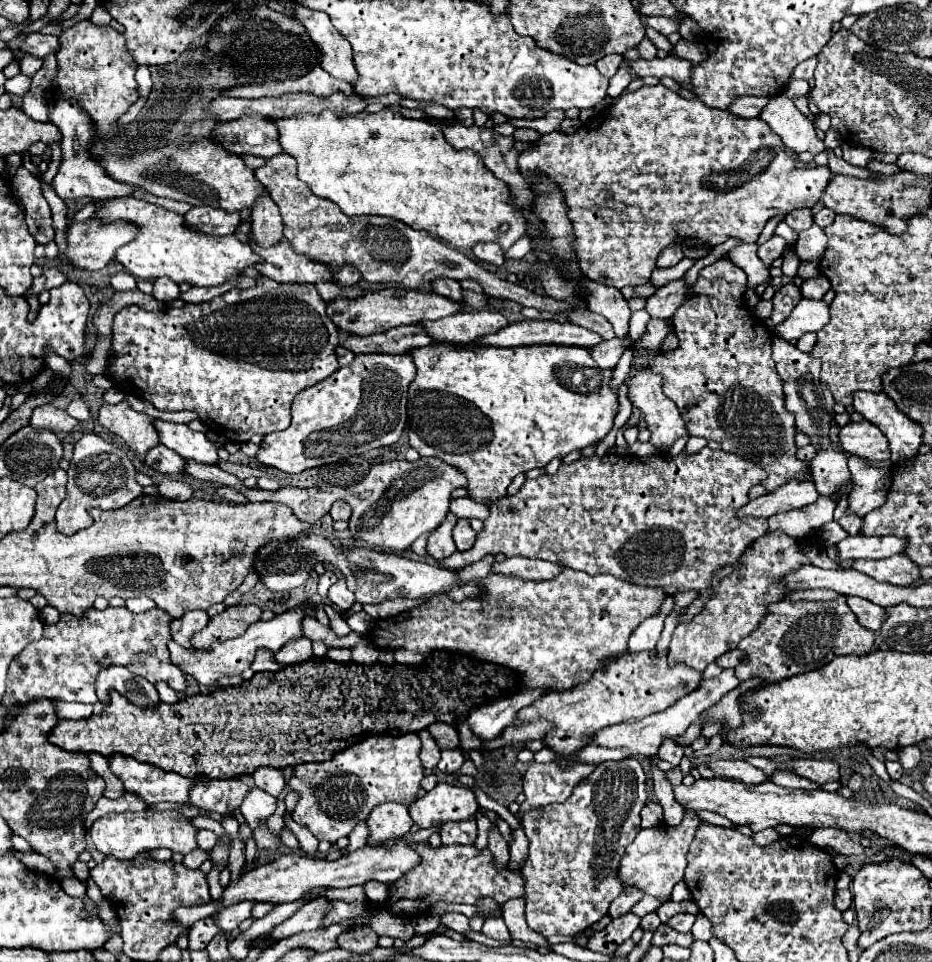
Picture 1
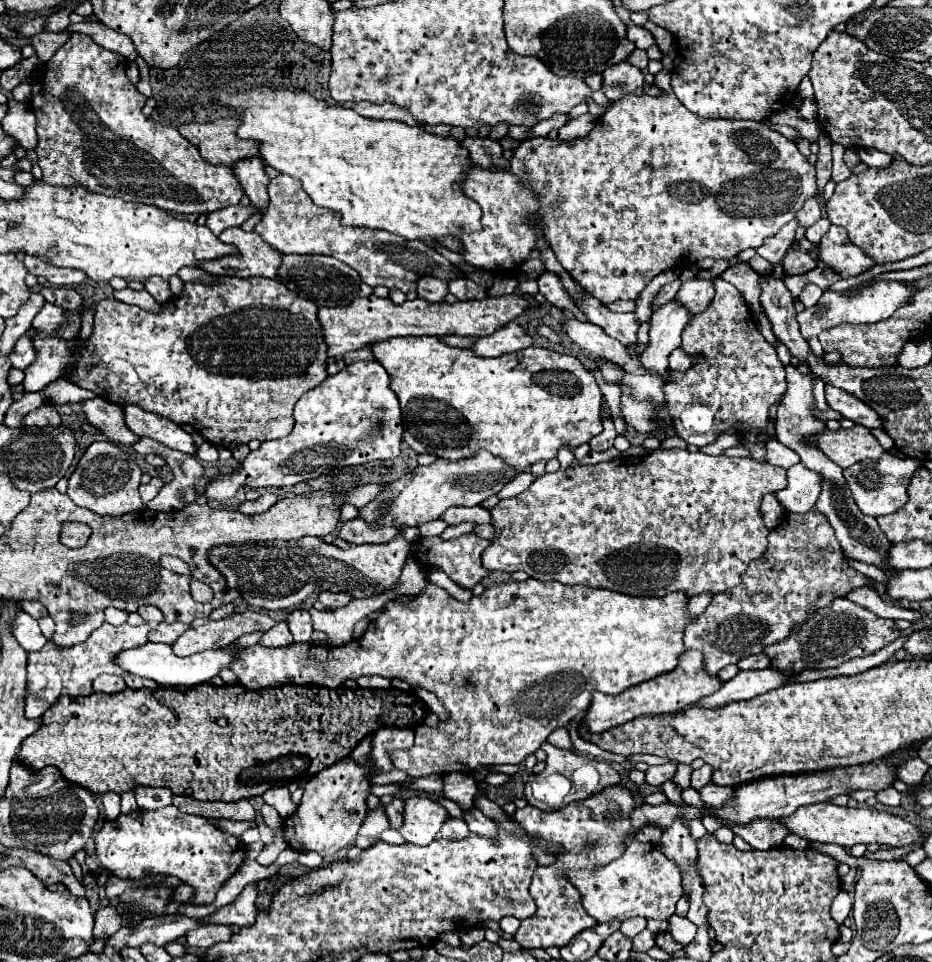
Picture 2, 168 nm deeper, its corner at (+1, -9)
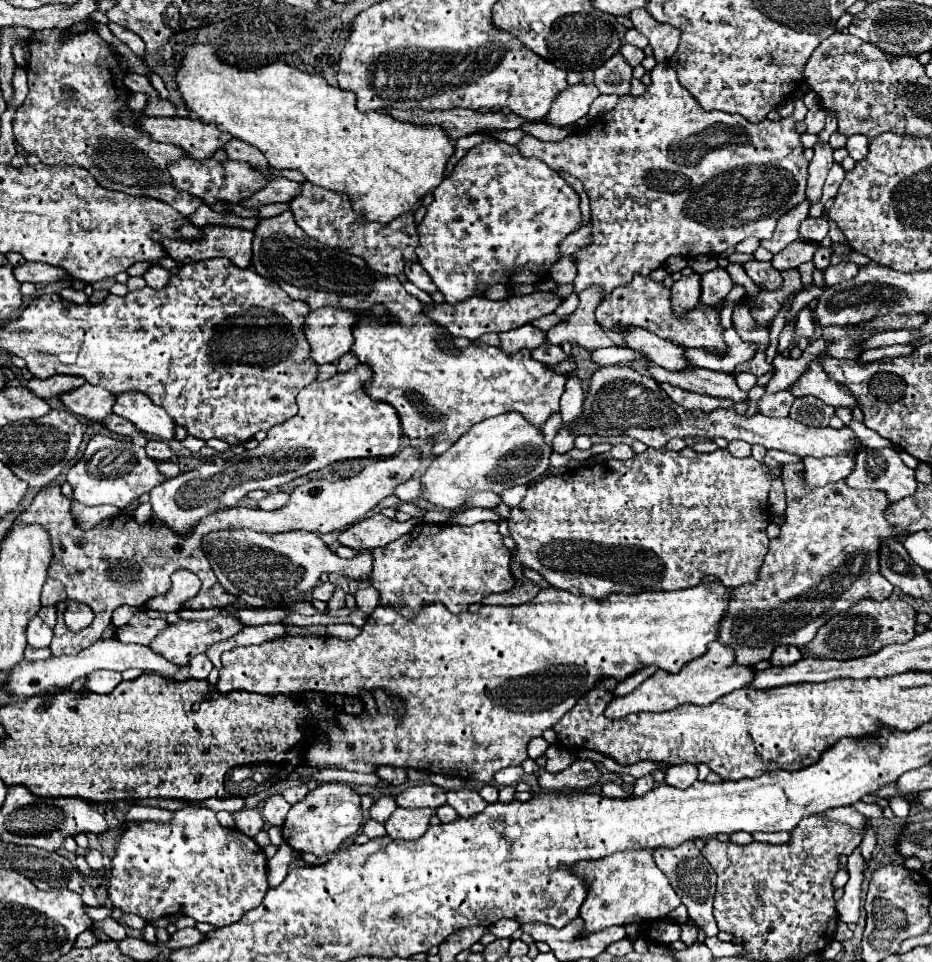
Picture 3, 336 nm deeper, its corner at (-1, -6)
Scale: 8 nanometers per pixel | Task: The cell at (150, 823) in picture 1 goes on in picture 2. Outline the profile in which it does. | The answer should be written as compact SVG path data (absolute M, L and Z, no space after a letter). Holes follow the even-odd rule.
M174 806L160 810L134 810L120 814L94 836L96 856L100 864L118 878L144 878L150 874L176 876L194 888L192 904L208 906L214 902L220 886L238 872L246 858L246 846L240 838L212 826L202 816L182 814Z

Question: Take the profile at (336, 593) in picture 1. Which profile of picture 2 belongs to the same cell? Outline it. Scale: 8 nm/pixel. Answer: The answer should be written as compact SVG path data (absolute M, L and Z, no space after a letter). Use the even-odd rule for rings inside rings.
M320 592L320 596L318 596L318 600L326 606L326 608L342 608L342 606L346 606L348 602L350 602L350 596L348 594L344 594L344 592L338 592L338 594L334 594L334 592Z

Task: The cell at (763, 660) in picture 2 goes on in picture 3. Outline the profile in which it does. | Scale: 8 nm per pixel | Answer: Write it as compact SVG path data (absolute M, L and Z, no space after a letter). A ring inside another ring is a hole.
M780 645L772 651L772 657L768 659L772 665L792 665L794 661L798 661L802 655L798 651L798 647L794 645Z

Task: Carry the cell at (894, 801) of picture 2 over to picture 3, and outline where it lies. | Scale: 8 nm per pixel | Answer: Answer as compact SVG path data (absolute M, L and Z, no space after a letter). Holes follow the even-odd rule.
M894 795L894 797L890 797L890 799L888 799L888 805L890 805L890 809L892 809L892 813L894 813L896 817L900 817L900 819L906 819L906 817L908 817L910 803L908 803L904 797Z

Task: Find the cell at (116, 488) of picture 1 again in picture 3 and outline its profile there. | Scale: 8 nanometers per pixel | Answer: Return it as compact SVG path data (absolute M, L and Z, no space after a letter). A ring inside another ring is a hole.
M94 435L84 457L68 471L66 479L72 485L72 493L78 503L88 507L114 505L118 509L124 509L132 499L138 499L142 493L164 481L156 469L156 461L146 455L144 447L110 435Z

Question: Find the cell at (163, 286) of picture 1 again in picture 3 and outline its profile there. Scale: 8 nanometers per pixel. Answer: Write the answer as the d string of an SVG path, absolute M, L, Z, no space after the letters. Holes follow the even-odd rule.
M152 265L152 269L148 269L144 273L144 281L148 283L148 287L152 289L162 289L168 281L170 281L170 271L166 271L160 265Z

